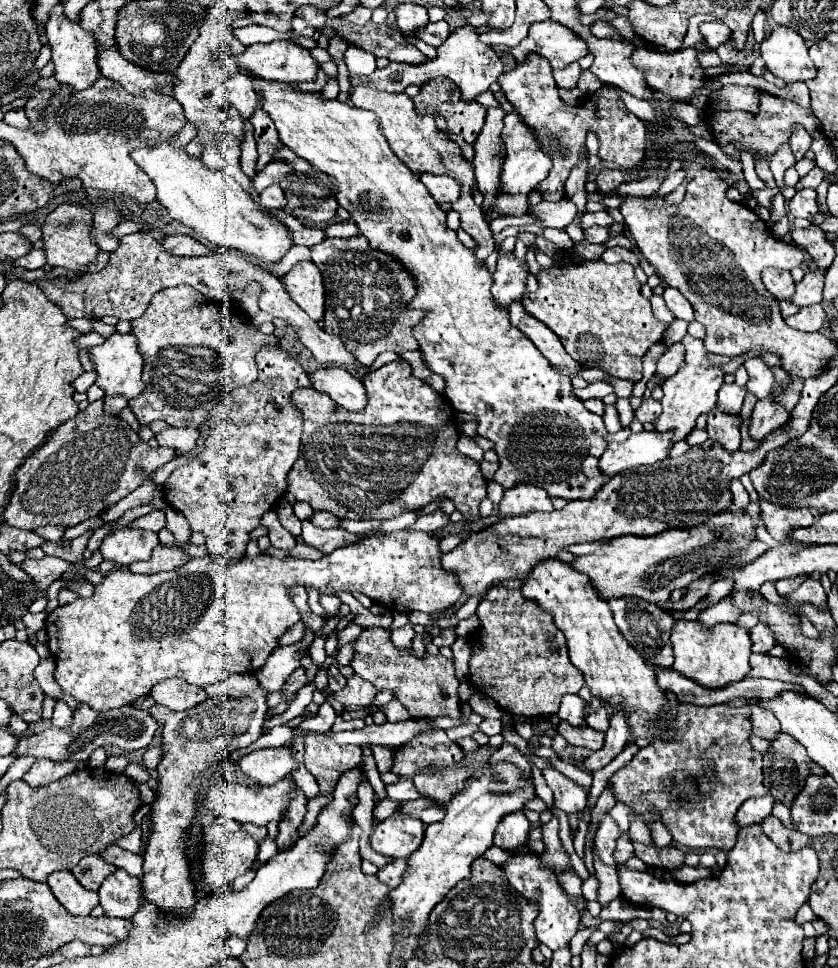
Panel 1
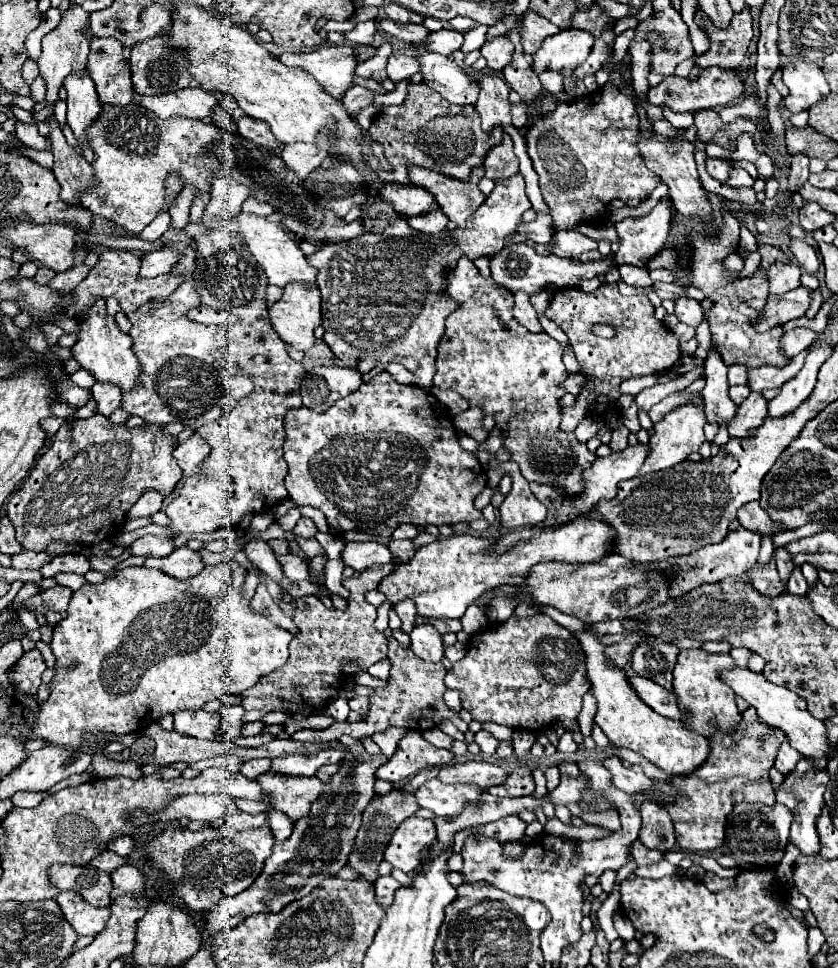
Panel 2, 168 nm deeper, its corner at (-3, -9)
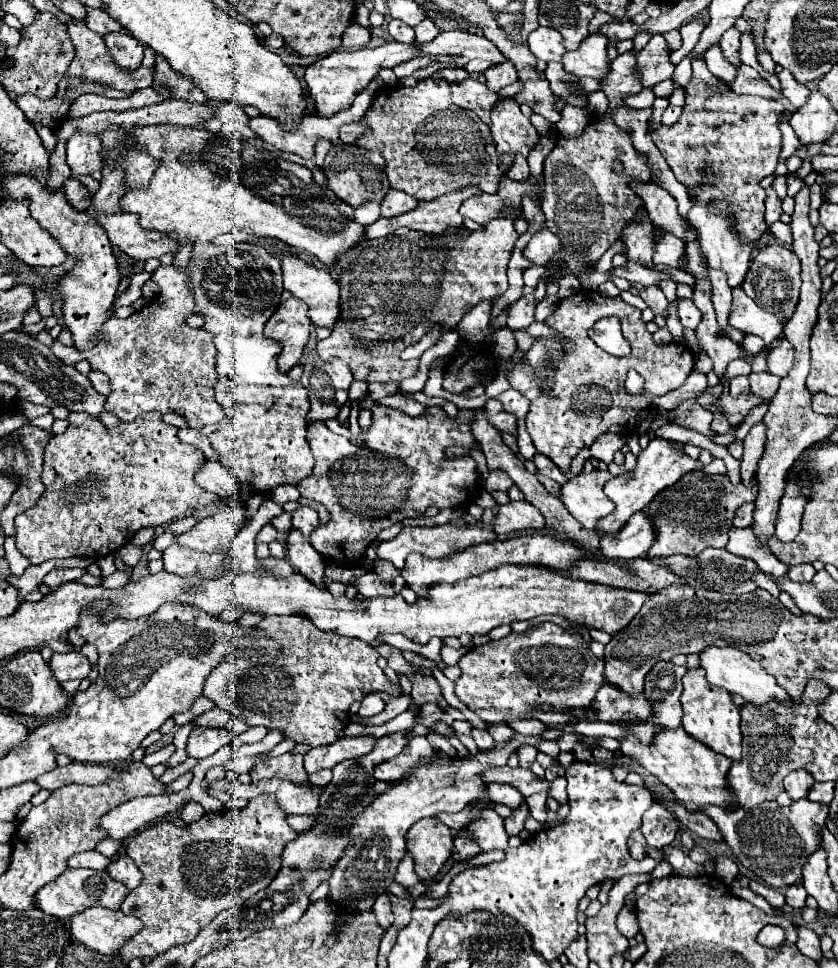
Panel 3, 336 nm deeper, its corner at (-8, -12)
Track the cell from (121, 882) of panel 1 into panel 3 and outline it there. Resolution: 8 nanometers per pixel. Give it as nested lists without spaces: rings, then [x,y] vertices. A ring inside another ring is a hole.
[[[118,856],[118,858],[114,858],[114,860],[108,864],[106,870],[108,870],[108,874],[110,874],[114,880],[122,882],[122,884],[128,886],[130,890],[138,888],[140,882],[142,882],[142,872],[140,872],[140,868],[134,864],[134,860],[132,860],[130,856]]]

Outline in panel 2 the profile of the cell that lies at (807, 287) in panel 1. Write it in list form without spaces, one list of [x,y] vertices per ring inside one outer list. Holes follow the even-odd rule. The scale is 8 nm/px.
[[[799,287],[795,291],[783,295],[769,295],[761,321],[757,323],[757,331],[765,331],[777,323],[787,323],[791,319],[799,319],[811,305],[813,291],[807,287]]]

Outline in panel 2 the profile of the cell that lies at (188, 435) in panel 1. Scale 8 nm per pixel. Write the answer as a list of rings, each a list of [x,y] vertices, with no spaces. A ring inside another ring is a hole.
[[[191,435],[187,441],[183,441],[181,445],[177,445],[177,449],[173,451],[173,457],[177,459],[179,467],[183,469],[183,477],[189,477],[193,473],[197,473],[197,465],[209,455],[209,445],[195,435]]]

